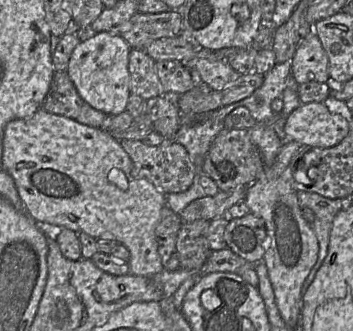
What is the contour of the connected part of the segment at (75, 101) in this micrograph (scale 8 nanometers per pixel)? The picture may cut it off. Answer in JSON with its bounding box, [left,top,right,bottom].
[42,71,107,128]

